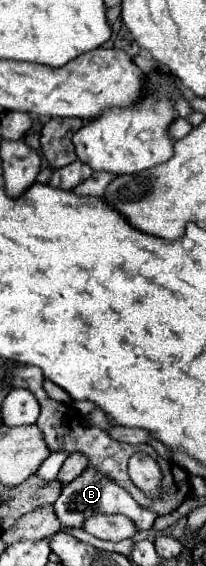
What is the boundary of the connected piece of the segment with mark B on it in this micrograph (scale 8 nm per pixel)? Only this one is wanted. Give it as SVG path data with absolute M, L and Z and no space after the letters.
M84 469L74 481L70 481L60 497L56 499L54 503L54 511L56 511L56 517L58 521L66 527L66 529L82 529L84 521L92 515L112 515L112 513L122 513L122 515L128 515L136 527L140 531L146 531L146 529L152 529L158 513L152 513L150 509L144 509L142 505L136 505L134 497L126 491L126 489L120 489L120 485L116 485L110 477L104 477L104 473L100 473L98 469Z

